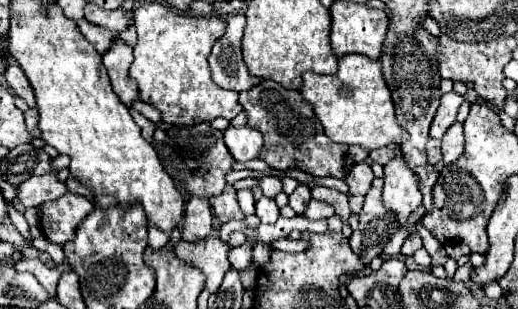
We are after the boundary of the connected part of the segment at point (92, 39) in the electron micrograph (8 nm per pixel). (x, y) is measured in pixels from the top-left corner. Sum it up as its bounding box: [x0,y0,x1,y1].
[77,19,117,55]

